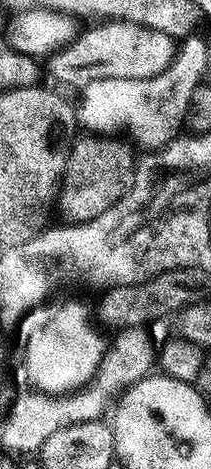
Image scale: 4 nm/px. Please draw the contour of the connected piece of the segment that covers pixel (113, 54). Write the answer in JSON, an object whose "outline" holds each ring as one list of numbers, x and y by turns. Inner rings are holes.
{"outline":[[101,21,96,25,98,27,93,27,90,31,82,30,73,42,65,44,48,60,49,71,59,82,84,84,87,79,85,71,90,71,88,73,90,76,99,79,150,79,163,73,171,65,175,54,175,39,167,33,144,27,141,24,122,21]]}

